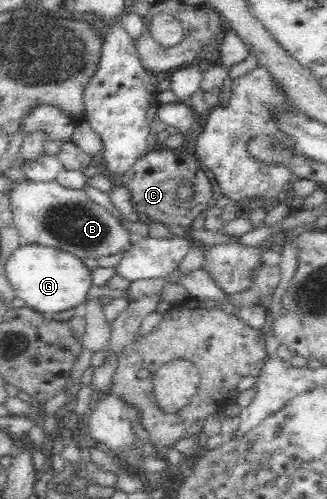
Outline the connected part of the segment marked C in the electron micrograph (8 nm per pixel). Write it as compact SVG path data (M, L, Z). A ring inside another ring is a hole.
M180 149L151 150L144 154L121 177L121 187L125 187L131 193L131 205L137 212L140 220L166 224L182 225L184 228L197 218L201 212L213 203L213 190L208 175L199 166L199 158L196 155ZM181 183L191 183L193 194L189 200L181 200L178 197L178 186Z

